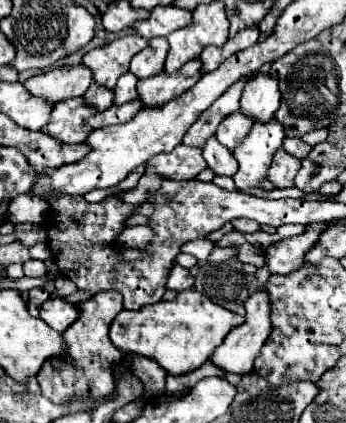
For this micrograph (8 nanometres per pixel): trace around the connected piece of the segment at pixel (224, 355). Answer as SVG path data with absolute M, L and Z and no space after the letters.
M255 290L247 300L245 300L245 324L233 328L233 332L229 332L229 336L225 338L225 342L221 344L221 348L217 348L211 356L211 362L227 372L235 372L235 374L247 374L249 370L253 370L253 360L257 358L261 344L265 342L265 338L269 336L269 292L263 290Z

